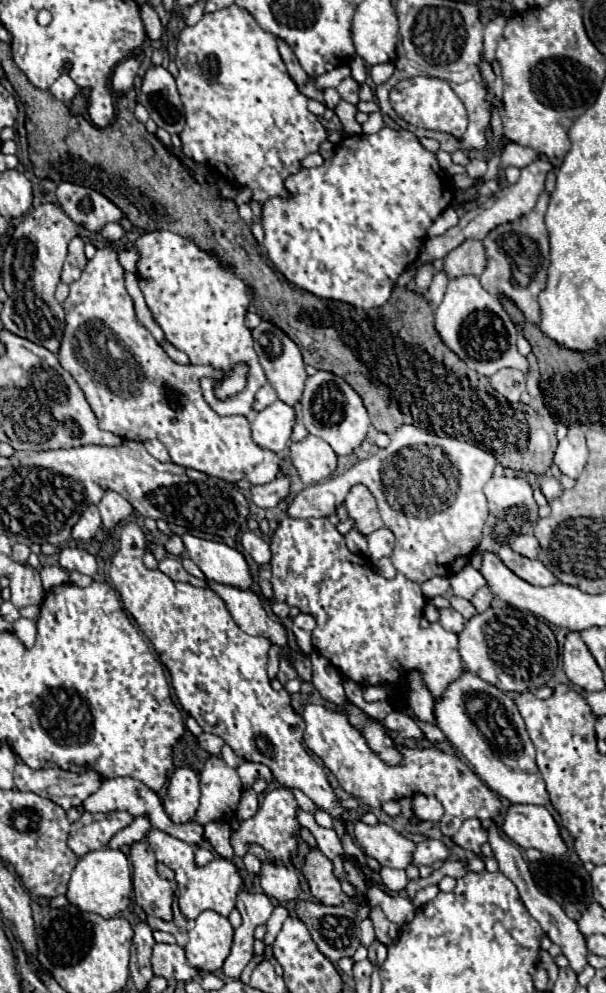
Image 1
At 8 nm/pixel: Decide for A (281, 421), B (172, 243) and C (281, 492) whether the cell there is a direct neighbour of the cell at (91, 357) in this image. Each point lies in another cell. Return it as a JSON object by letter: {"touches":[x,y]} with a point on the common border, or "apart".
{"A":{"touches":[257,444]},"B":{"touches":[212,408]},"C":{"touches":[266,482]}}

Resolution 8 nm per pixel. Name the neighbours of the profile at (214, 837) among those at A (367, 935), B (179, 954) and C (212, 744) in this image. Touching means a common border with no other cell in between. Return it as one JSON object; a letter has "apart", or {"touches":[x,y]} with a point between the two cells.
{"A":"apart","B":"apart","C":"apart"}

